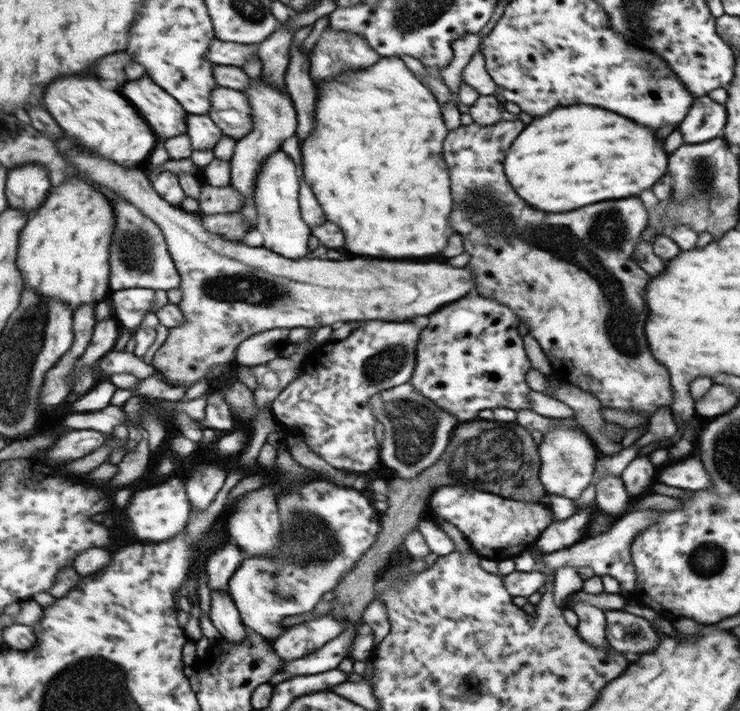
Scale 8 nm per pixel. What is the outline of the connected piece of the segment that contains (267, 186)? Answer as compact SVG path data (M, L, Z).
M283 150L270 156L266 166L262 168L258 176L258 190L256 190L256 201L258 201L258 229L264 234L264 245L274 250L279 255L301 260L308 258L310 250L310 239L313 228L306 222L301 207L302 178L298 176L296 162Z

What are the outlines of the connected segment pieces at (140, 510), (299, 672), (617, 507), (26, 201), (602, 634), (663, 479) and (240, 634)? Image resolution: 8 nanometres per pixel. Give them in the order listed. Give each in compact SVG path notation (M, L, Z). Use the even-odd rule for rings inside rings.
M171 478L164 482L160 488L150 488L150 490L142 490L134 496L128 514L132 520L132 530L140 536L140 538L148 538L148 540L156 540L156 542L164 542L184 533L189 526L190 518L192 518L192 502L186 494L186 482L182 484L180 478Z
M348 628L334 640L320 647L320 650L301 659L286 660L286 665L280 669L280 674L288 674L289 679L295 679L334 670L344 658L348 658L348 651L356 633L358 633L356 628Z
M599 476L596 487L595 502L601 512L616 518L628 512L632 500L628 497L620 477Z
M20 166L9 171L8 196L12 198L12 206L20 210L34 212L42 208L52 190L52 178L48 170L40 166Z
M570 601L567 603L579 618L576 630L579 630L580 637L584 641L602 649L610 649L610 644L606 640L606 619L604 611L588 601Z
M684 460L674 464L666 464L658 470L657 481L685 491L708 491L712 486L711 474L706 472L698 460Z
M214 590L211 618L232 644L242 644L250 636L249 627L244 622L240 608L231 596L231 590Z

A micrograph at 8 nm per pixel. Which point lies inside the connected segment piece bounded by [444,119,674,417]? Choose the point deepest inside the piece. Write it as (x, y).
(570, 276)

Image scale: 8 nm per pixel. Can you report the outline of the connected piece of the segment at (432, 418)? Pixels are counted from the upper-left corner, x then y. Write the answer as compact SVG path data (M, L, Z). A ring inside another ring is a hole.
M409 382L394 386L384 393L375 395L373 401L376 420L384 425L384 439L380 443L382 464L396 470L396 476L404 481L416 479L422 472L431 468L446 450L453 428L458 425L452 412L444 412L430 398L420 396L418 390Z

